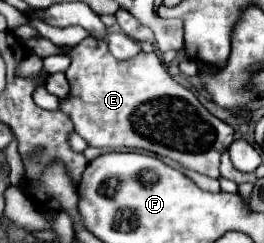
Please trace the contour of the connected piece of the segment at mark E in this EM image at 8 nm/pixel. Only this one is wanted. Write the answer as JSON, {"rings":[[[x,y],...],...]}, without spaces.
{"rings":[[[39,36],[25,44],[29,50],[33,48],[37,56],[41,56],[41,50],[47,50],[45,56],[67,54],[71,58],[71,66],[67,68],[71,94],[61,100],[61,110],[71,118],[75,132],[85,138],[89,146],[143,148],[205,176],[221,176],[219,158],[233,142],[233,128],[215,118],[189,88],[169,76],[155,52],[141,52],[127,62],[119,62],[111,56],[105,42],[91,36],[67,52]]]}

